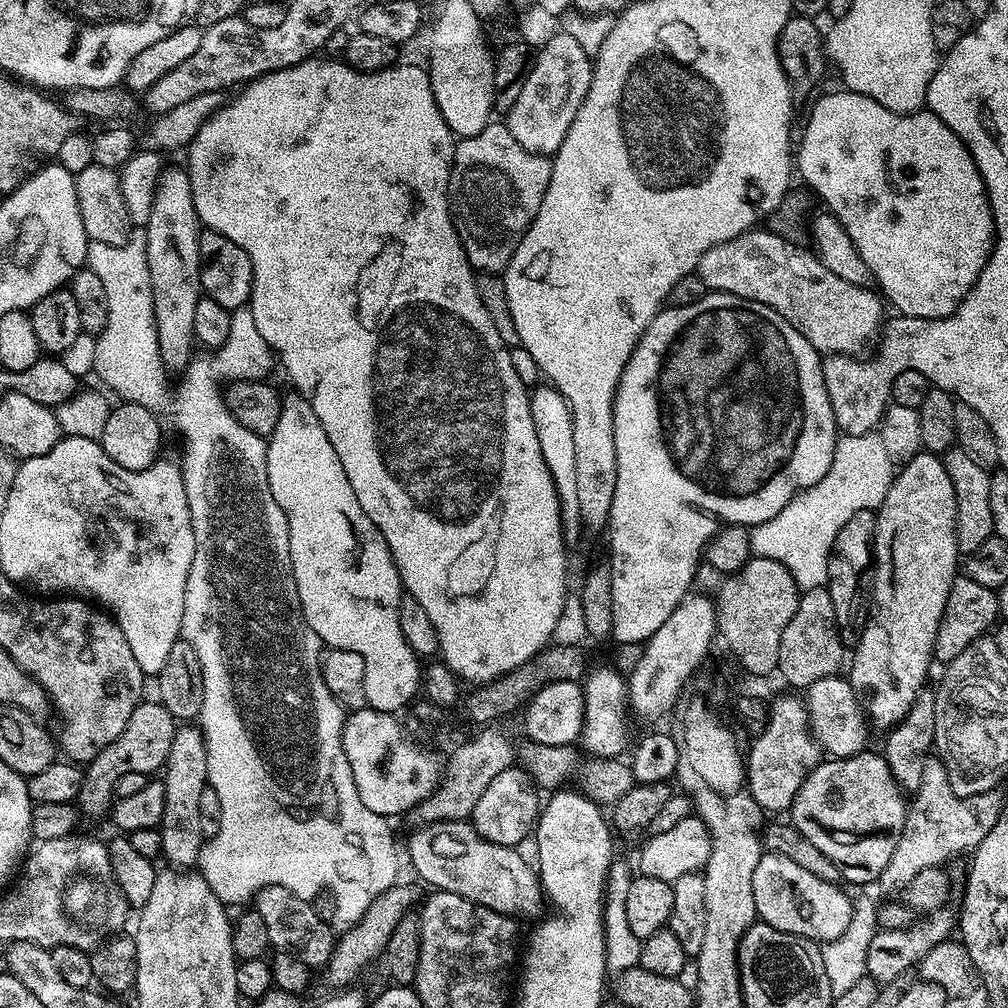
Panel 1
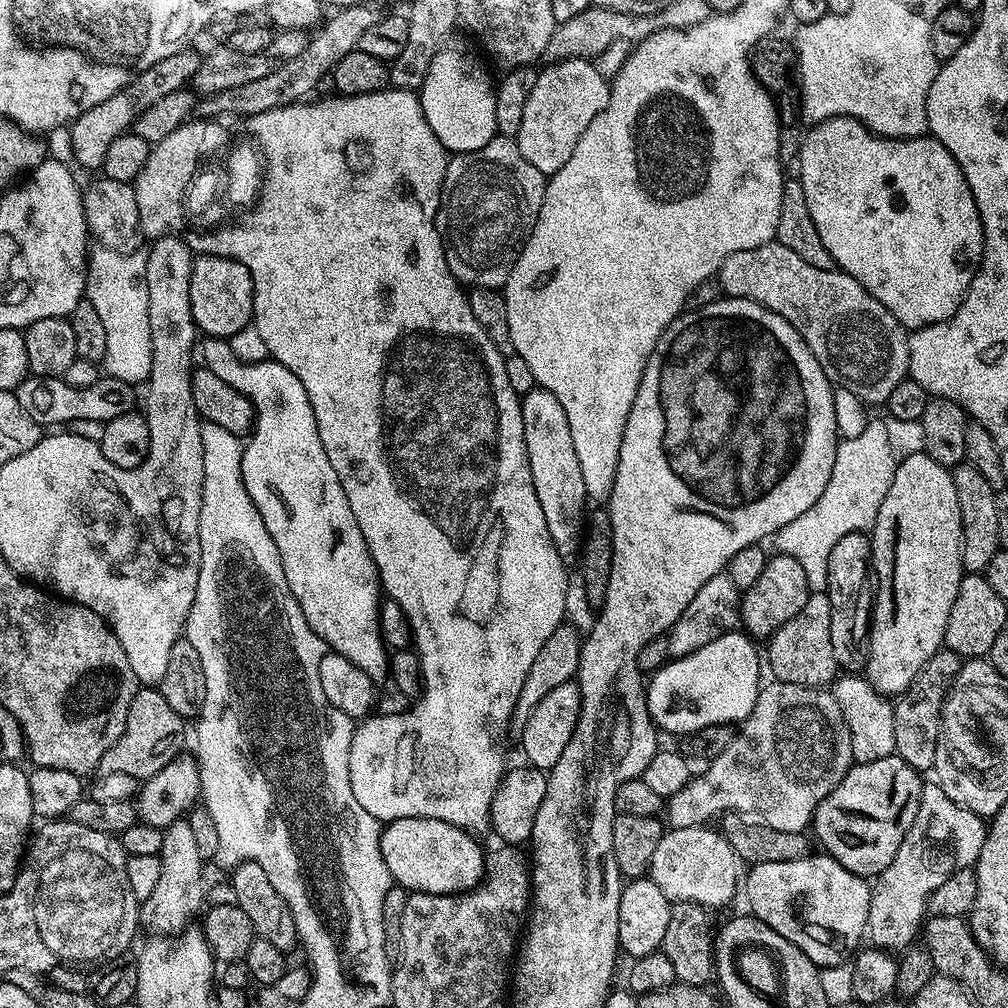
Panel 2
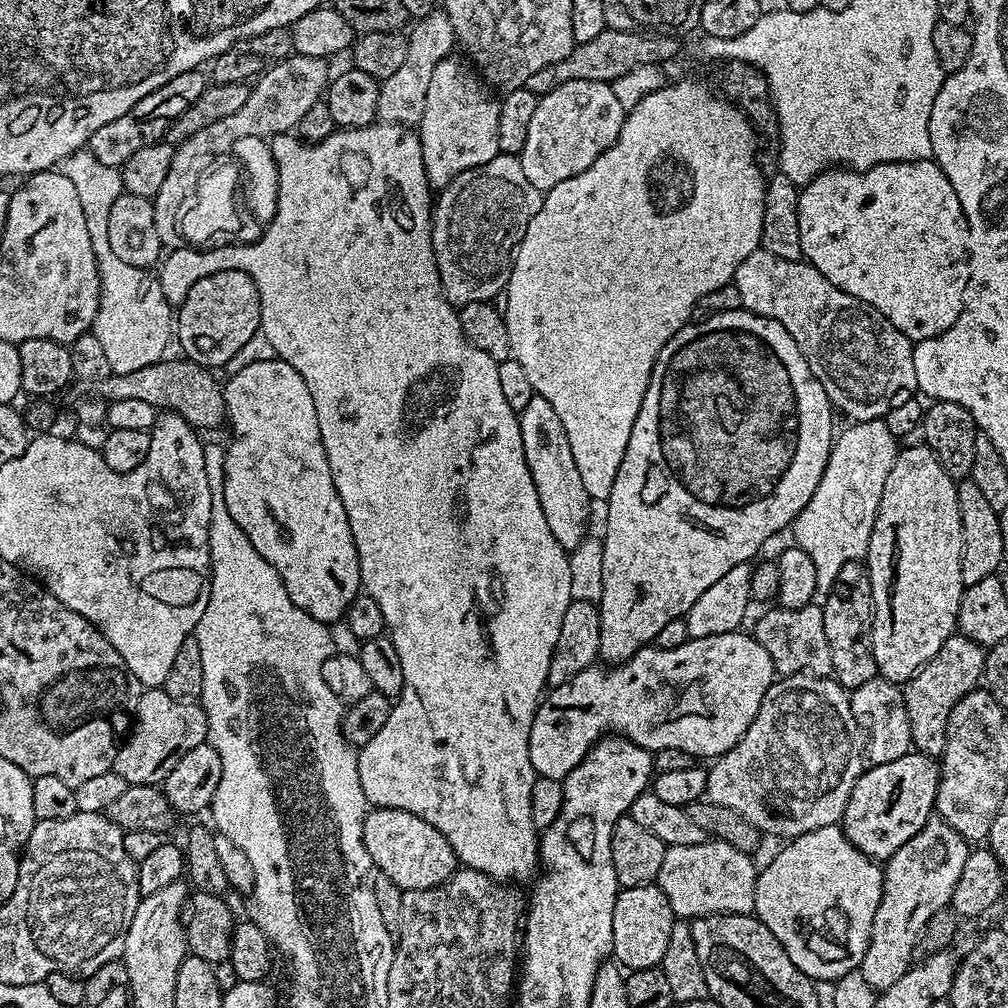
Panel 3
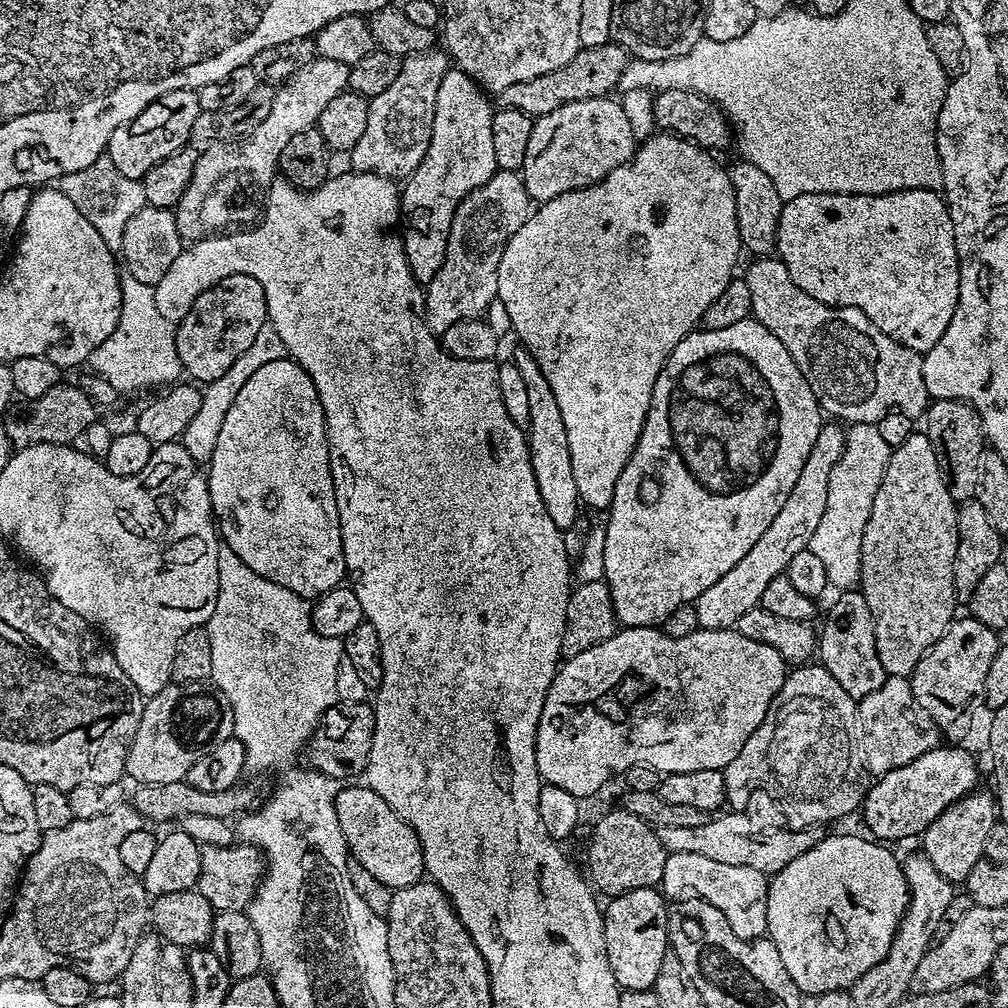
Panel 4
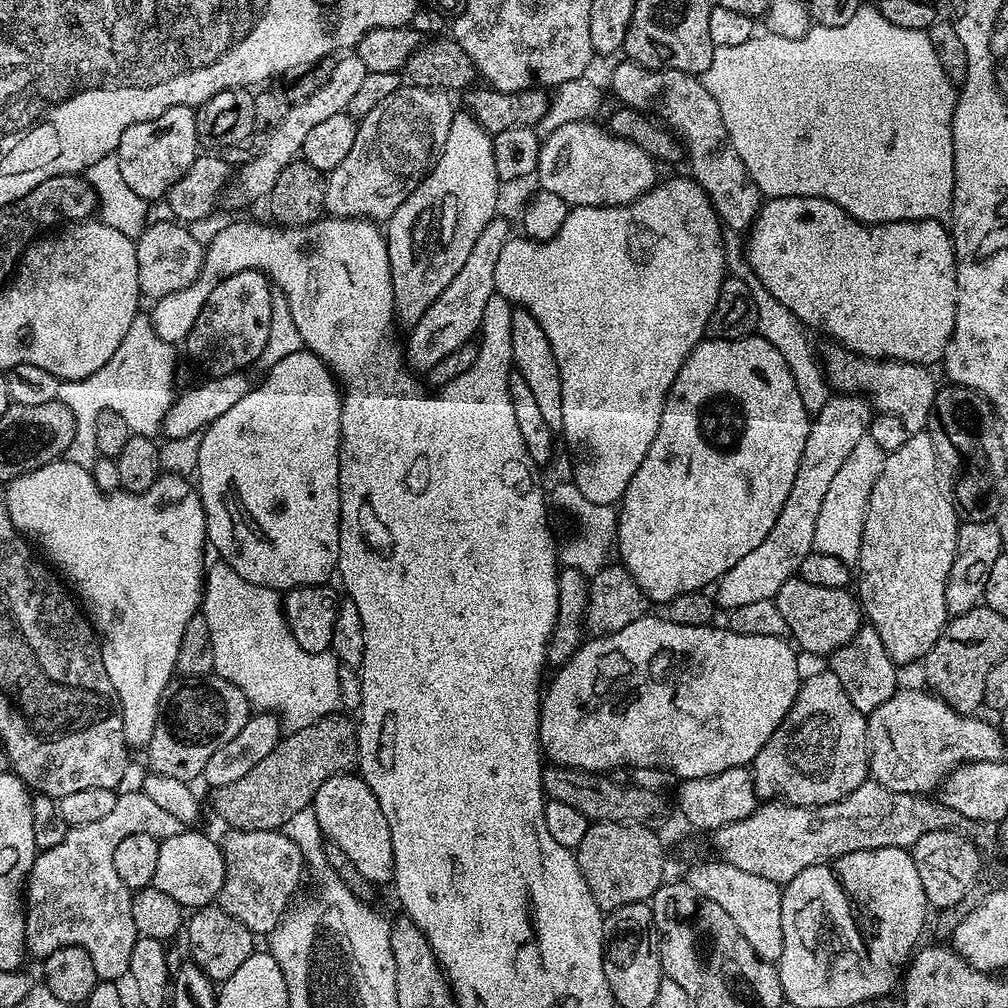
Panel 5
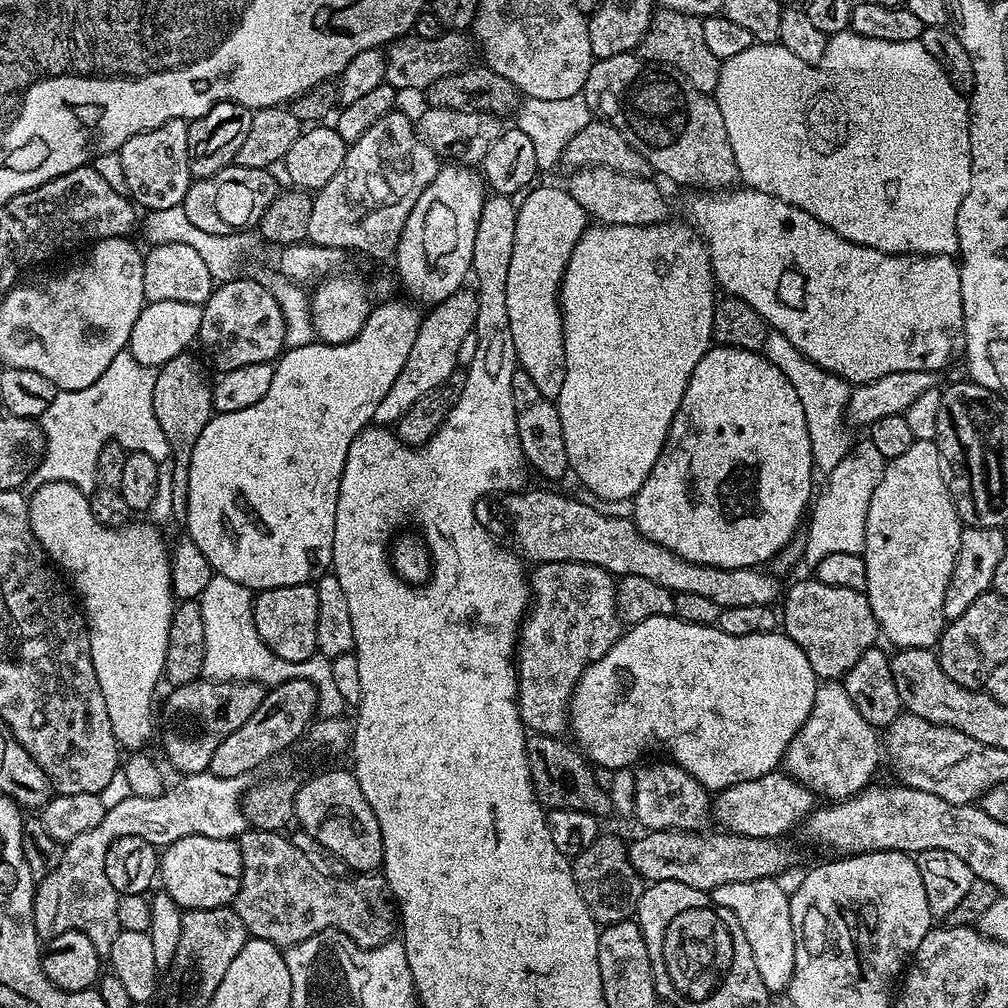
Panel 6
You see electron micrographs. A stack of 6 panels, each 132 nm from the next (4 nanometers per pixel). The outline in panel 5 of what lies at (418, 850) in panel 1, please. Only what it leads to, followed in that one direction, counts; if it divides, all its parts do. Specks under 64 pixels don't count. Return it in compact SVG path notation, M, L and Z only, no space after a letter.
M347 774L327 778L313 794L310 807L318 818L325 841L338 846L363 878L375 886L392 880L394 846L390 842L390 826L386 826L382 806L378 806L378 798L374 798L374 790L366 786L363 776Z

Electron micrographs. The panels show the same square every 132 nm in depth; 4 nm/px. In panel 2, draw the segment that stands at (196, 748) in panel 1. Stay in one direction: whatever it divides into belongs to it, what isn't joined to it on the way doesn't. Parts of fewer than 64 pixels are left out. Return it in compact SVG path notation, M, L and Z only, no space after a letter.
M187 819L176 820L164 829L159 858L162 862L162 874L158 878L154 894L150 894L150 898L146 898L139 905L138 924L153 937L172 938L189 927L191 920L188 919L196 911L199 913L205 907L204 868L206 864L200 859L194 833L190 831Z

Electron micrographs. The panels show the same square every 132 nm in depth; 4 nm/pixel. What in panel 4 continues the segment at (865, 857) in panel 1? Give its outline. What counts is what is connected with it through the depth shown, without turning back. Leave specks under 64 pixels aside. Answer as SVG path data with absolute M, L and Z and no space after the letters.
M937 746L922 754L922 758L914 758L914 762L890 770L875 781L873 788L871 785L867 789L862 805L864 824L880 842L919 837L938 814L968 793L977 791L979 780L980 768L964 746Z

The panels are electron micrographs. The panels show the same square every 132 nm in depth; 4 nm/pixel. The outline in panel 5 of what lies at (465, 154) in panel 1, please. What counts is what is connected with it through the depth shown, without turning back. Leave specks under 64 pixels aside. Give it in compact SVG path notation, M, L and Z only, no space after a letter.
M492 219L482 230L482 234L478 234L478 242L474 242L462 270L458 270L458 274L450 281L450 286L446 286L446 290L438 294L434 306L430 306L407 333L406 360L413 369L427 370L438 366L438 362L442 362L446 354L469 343L473 339L472 335L481 331L480 323L483 320L485 323L486 313L493 303L492 296L496 292L494 266L498 262L498 254L502 254L502 246L506 246L510 239L508 224L500 219Z

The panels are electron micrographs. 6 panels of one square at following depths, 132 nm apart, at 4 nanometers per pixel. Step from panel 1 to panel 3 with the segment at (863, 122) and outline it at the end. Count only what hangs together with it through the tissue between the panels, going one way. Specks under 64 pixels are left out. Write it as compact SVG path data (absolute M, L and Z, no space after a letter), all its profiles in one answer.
M915 160L914 162L890 162L867 168L864 172L854 172L847 168L829 168L820 176L815 176L809 184L799 189L798 202L798 234L800 235L800 254L807 263L813 264L838 290L846 290L846 294L854 294L862 302L874 306L878 314L882 314L895 328L902 330L906 338L913 342L929 340L940 336L962 314L964 295L970 278L968 265L968 223L962 210L962 202L958 202L958 194L954 194L954 186L950 186L950 178L936 164L935 160Z

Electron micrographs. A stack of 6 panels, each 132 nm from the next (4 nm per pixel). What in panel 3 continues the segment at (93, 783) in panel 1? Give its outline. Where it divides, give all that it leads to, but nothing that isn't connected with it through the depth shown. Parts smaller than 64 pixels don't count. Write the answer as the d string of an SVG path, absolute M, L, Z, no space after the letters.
M163 687L144 688L138 698L134 723L126 739L117 747L112 771L126 778L129 785L163 785L170 770L178 766L180 759L190 754L194 746L205 743L207 738L208 719L203 704L170 698L170 694L166 694Z

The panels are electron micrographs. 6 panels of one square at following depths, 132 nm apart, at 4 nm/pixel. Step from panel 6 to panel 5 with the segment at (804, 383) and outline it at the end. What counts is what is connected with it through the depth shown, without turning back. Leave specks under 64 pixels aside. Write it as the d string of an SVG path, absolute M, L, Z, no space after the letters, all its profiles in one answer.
M724 228L722 234L725 269L732 276L738 278L739 281L746 283L746 286L750 289L750 294L753 295L758 315L757 335L770 342L782 354L786 364L790 366L791 374L794 375L795 385L798 386L798 394L802 397L802 404L806 406L810 414L815 414L830 398L830 389L823 377L823 367L819 362L817 353L815 356L814 350L806 336L807 331L805 327L792 311L787 310L782 302L778 302L770 294L766 286L762 284L761 279L754 273L754 268L750 266L748 260L746 240L743 233Z

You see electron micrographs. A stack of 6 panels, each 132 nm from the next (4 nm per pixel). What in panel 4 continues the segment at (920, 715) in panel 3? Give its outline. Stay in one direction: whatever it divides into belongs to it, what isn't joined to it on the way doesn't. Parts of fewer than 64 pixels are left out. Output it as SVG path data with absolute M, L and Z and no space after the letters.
M970 614L962 616L953 619L940 641L914 666L910 677L918 706L936 720L948 742L964 742L976 720L976 711L985 707L986 674L990 674L990 662L994 662L994 654L998 654L1002 643L1001 637L996 637L997 629L978 622Z

